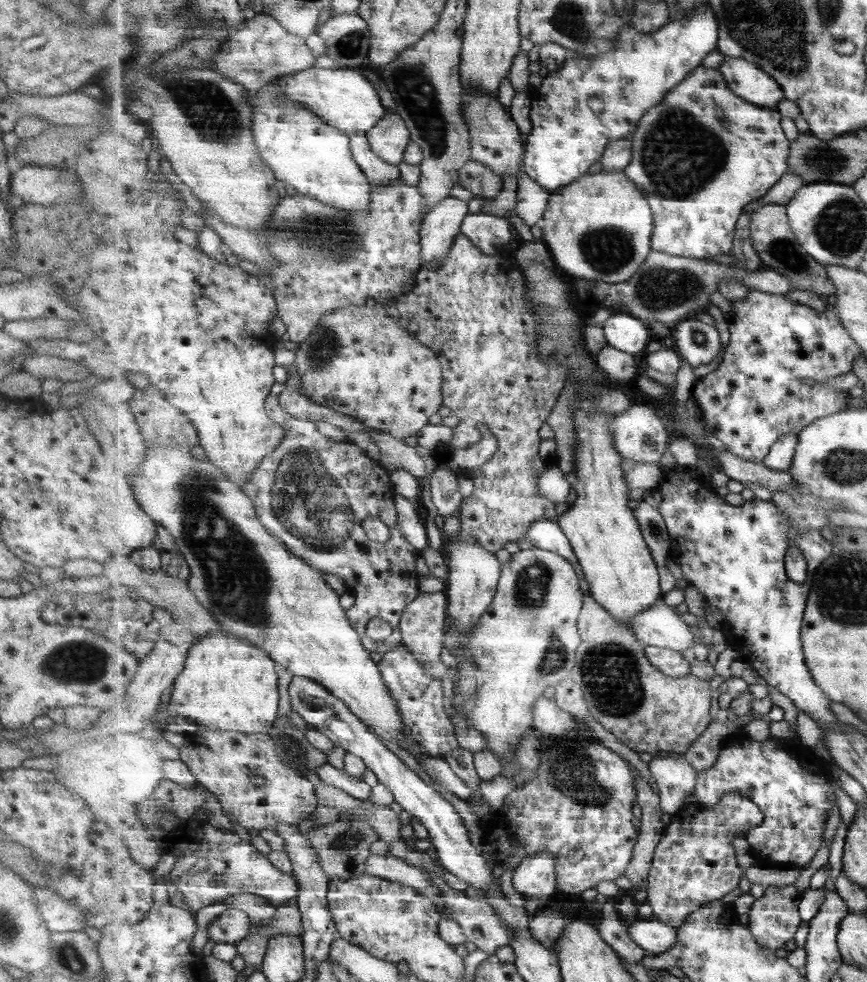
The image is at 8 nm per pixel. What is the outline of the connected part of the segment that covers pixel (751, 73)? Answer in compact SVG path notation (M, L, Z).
M725 56L718 69L729 88L747 102L757 106L777 107L785 99L785 91L779 82L761 67L744 58Z

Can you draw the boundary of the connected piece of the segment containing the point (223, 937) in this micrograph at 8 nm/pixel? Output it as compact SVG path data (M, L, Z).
M228 908L213 920L207 928L209 938L216 943L236 945L251 933L252 920L250 916L238 908Z

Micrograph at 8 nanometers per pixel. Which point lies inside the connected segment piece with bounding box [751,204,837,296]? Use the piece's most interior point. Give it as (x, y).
(773, 238)

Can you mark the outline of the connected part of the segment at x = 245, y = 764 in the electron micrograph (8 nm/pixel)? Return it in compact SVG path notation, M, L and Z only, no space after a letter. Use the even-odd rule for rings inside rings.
M197 730L187 737L180 758L188 764L200 786L215 797L239 826L251 830L275 829L280 822L296 825L313 816L320 804L315 784L281 762L275 752L274 732L245 734L232 730ZM251 774L263 778L263 786L251 785Z

